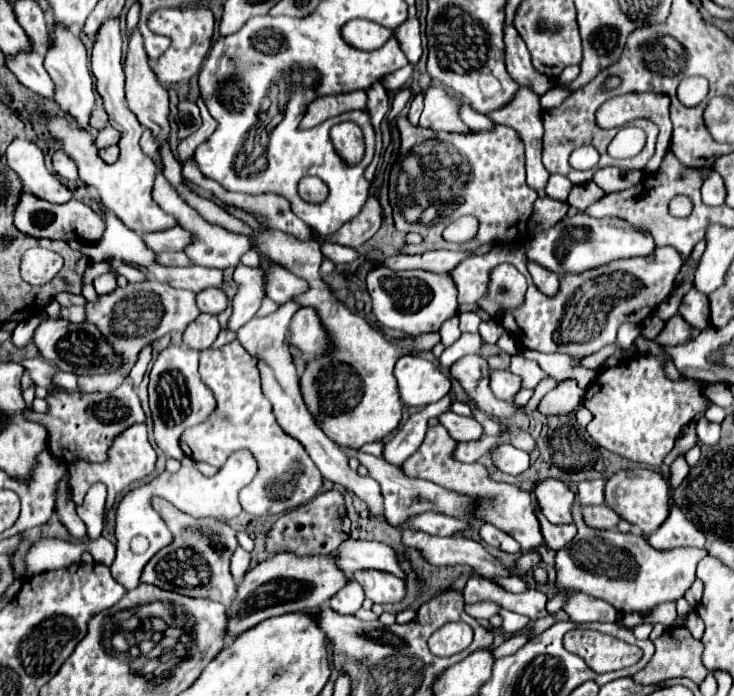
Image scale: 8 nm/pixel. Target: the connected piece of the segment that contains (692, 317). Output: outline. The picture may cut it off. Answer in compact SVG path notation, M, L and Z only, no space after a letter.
M692 287L680 303L680 315L696 329L708 327L708 297Z

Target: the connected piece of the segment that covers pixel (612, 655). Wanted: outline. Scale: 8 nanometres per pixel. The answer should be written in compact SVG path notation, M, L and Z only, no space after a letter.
M574 629L564 635L564 647L584 661L596 673L606 673L637 663L643 652L634 645L590 629Z

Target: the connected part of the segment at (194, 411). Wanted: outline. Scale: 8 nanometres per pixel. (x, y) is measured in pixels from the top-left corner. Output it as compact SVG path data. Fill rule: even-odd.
M170 345L158 355L150 371L148 395L150 395L150 411L152 411L152 421L154 421L154 441L162 449L162 453L172 459L184 459L184 453L178 445L180 433L186 427L192 427L204 421L216 405L214 395L200 381L198 355L200 353L196 349Z

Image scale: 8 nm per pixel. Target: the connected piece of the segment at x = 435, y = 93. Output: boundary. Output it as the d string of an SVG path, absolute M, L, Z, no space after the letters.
M442 87L426 89L420 127L434 131L470 131L458 117L456 101L450 99Z

